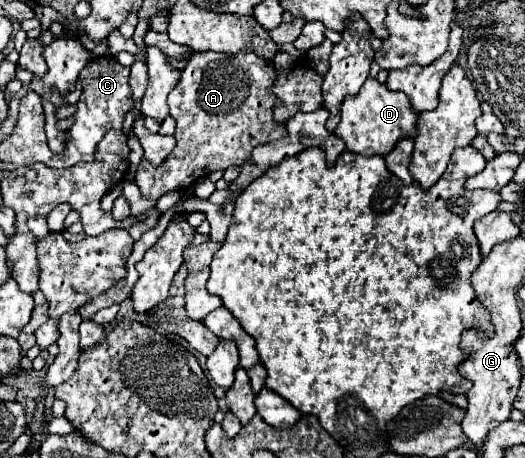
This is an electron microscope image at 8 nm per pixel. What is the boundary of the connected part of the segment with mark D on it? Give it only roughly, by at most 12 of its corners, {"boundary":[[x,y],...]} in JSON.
{"boundary":[[369,78],[341,104],[347,150],[385,156],[415,136],[403,92]]}

